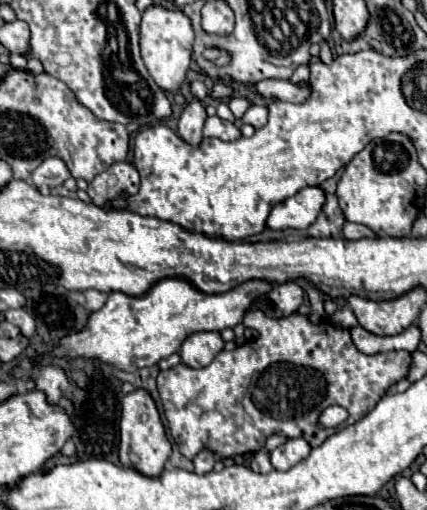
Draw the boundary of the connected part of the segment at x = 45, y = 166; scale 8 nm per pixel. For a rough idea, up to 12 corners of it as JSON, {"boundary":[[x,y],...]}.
{"boundary":[[47,157],[35,171],[35,187],[57,187],[71,177],[61,157]]}

